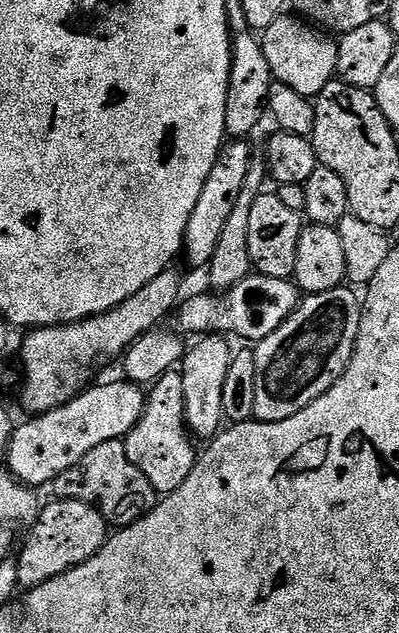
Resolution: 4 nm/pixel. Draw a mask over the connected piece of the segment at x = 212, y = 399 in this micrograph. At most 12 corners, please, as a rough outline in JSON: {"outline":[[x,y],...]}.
{"outline":[[214,333],[179,364],[185,424],[209,441],[226,422],[223,385],[235,354]]}

